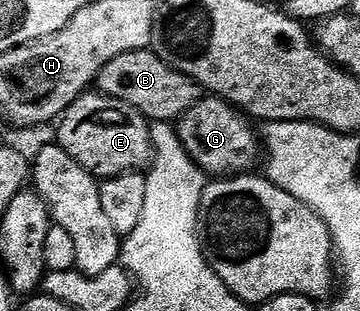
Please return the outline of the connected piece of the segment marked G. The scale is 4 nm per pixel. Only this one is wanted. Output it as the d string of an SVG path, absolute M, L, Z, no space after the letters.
M202 98L176 121L177 136L187 154L202 172L213 178L228 178L248 173L259 156L259 136L253 133L250 117L220 98Z

